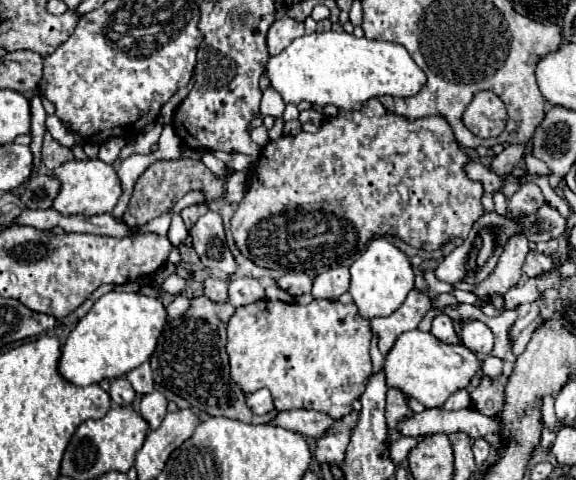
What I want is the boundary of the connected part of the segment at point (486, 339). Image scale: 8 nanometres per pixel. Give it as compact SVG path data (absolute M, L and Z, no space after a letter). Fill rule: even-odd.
M473 320L473 322L463 326L461 342L463 342L463 346L467 346L477 356L487 356L493 348L493 332L483 322Z

